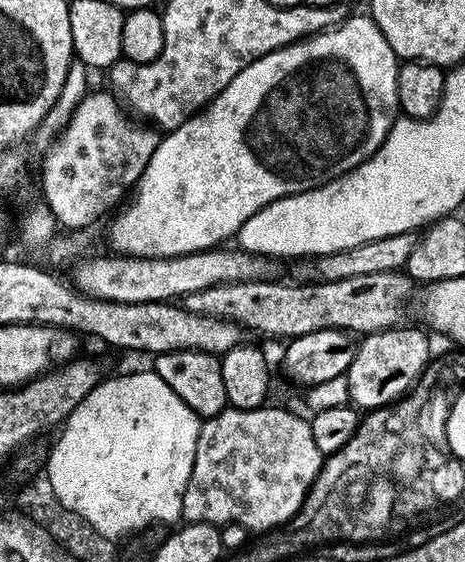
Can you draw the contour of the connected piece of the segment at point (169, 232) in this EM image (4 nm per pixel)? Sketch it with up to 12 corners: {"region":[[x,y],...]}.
{"region":[[369,16],[248,64],[159,141],[111,247],[175,258],[382,147]]}

